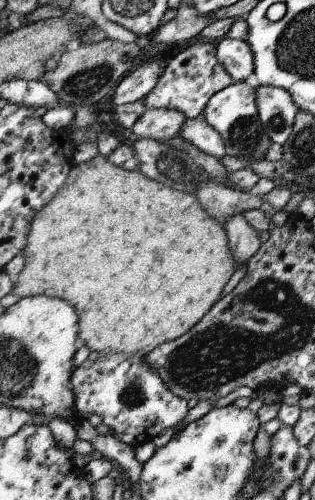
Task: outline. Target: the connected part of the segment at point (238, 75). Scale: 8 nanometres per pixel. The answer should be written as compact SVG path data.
M224 37L215 47L217 61L234 82L245 81L254 72L255 62L248 42Z

